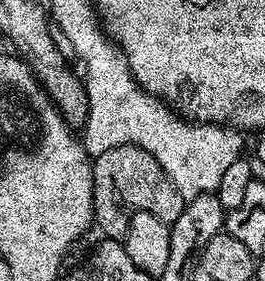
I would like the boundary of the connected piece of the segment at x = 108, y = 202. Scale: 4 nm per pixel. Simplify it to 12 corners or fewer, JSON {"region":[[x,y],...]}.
{"region":[[136,145],[91,163],[94,224],[122,239],[134,213],[173,224],[183,196]]}

